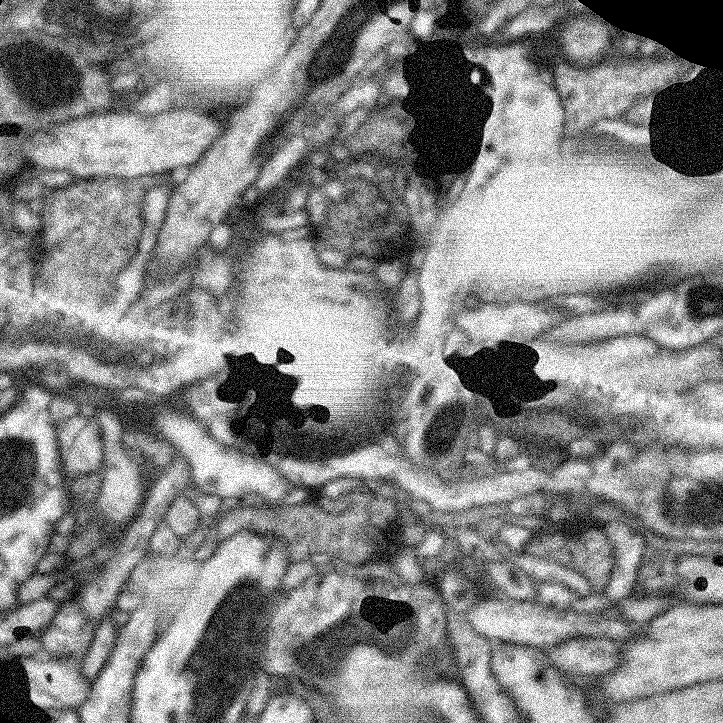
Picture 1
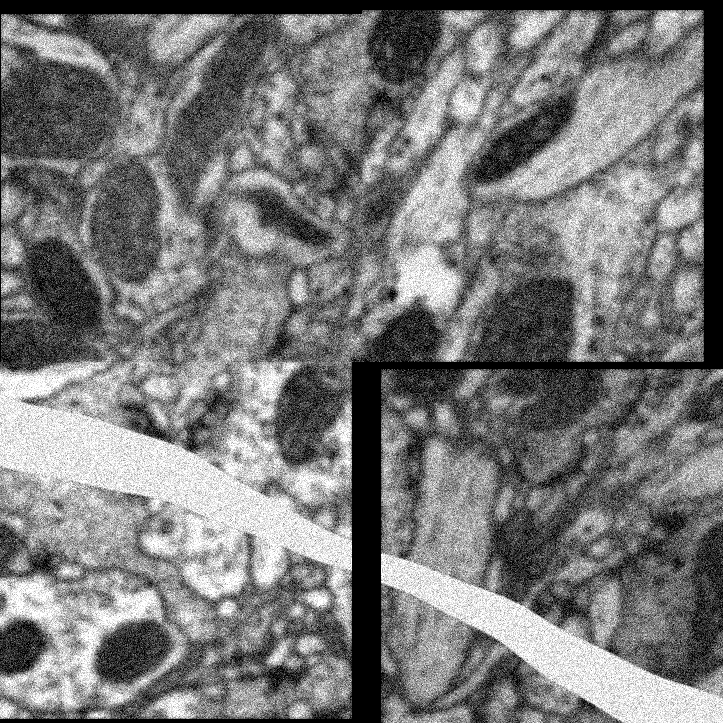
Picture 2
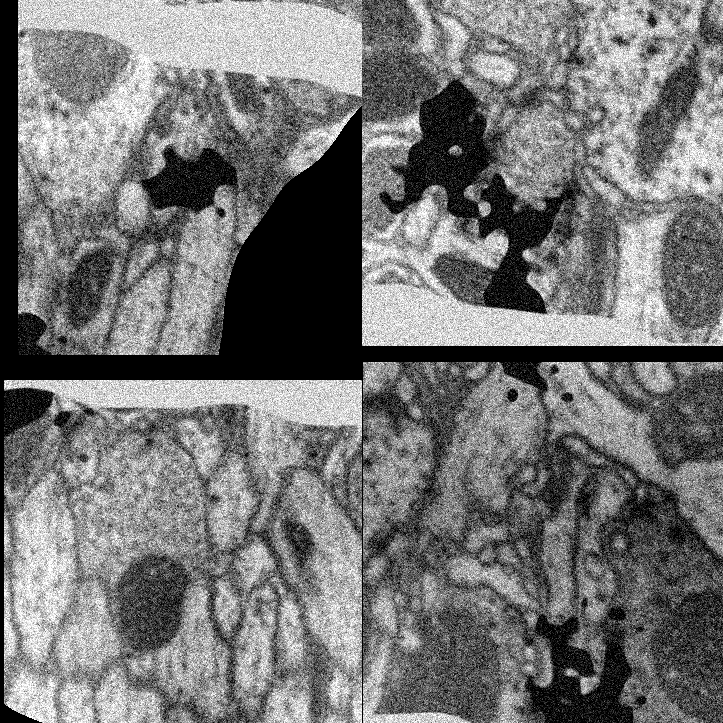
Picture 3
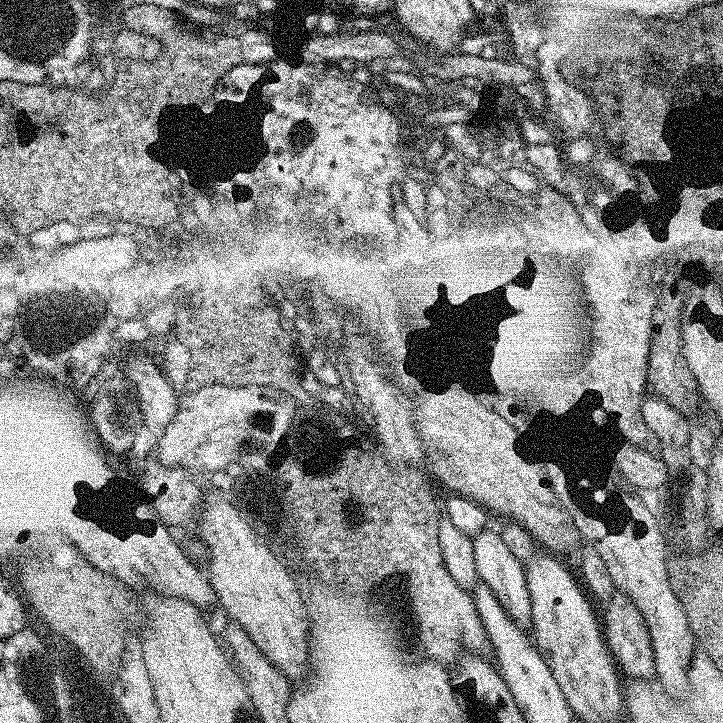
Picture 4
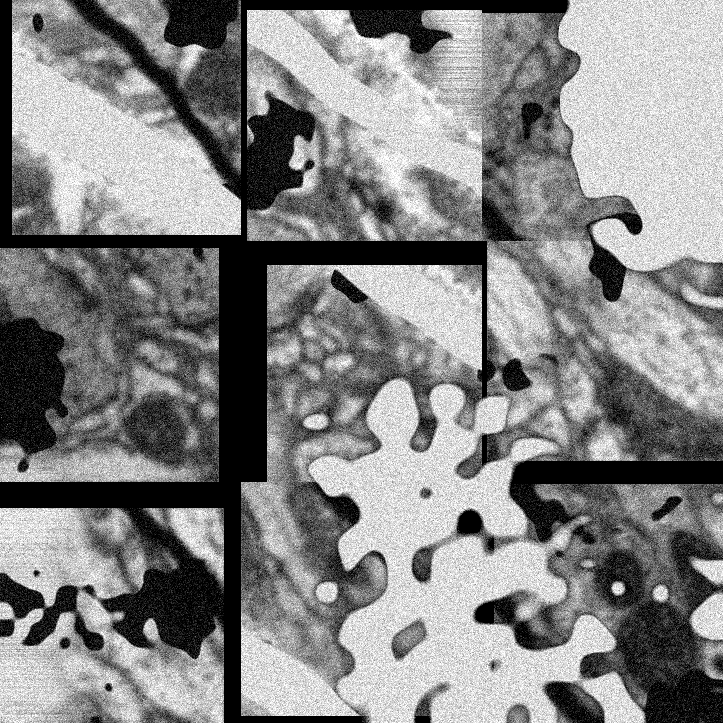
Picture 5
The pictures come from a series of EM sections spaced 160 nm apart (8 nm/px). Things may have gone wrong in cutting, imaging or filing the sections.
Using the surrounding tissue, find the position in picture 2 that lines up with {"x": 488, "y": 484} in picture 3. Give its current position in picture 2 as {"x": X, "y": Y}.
{"x": 469, "y": 572}

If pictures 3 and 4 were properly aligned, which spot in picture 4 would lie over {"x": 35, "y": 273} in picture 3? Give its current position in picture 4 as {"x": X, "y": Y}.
{"x": 626, "y": 551}

